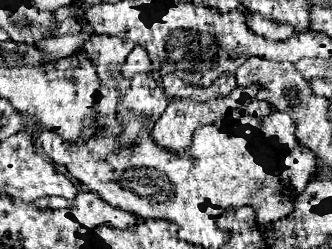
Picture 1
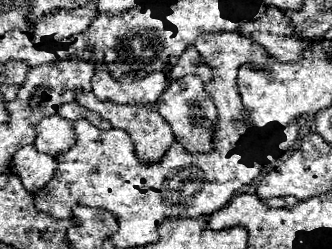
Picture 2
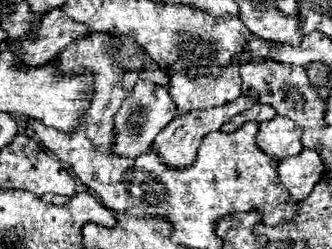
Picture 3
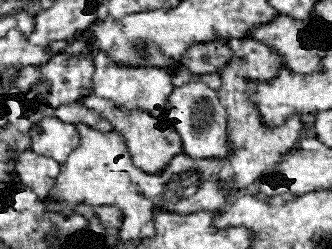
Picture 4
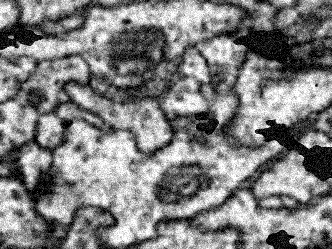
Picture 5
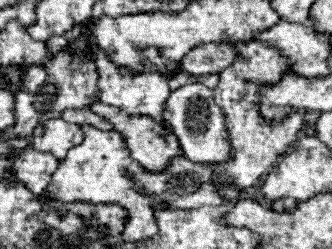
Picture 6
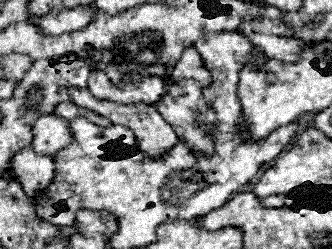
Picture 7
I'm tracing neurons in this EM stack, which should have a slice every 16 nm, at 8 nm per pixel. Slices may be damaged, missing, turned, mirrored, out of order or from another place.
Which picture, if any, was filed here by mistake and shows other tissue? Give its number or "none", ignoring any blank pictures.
none

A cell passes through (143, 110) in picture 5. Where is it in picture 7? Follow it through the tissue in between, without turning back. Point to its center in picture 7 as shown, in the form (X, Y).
(153, 133)

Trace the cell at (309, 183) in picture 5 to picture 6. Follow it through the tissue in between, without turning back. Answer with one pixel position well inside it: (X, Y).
(310, 167)

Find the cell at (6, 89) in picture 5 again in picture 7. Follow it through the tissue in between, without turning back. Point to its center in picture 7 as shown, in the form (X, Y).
(1, 75)

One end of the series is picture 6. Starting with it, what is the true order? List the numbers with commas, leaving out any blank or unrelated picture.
6, 4, 3, 2, 7, 1, 5

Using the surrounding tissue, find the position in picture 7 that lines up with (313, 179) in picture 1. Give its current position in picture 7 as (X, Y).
(16, 181)

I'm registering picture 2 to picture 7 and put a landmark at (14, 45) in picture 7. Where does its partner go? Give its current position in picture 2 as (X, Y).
(12, 52)

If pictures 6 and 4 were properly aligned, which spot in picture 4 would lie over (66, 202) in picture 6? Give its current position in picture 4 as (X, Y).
(70, 203)

